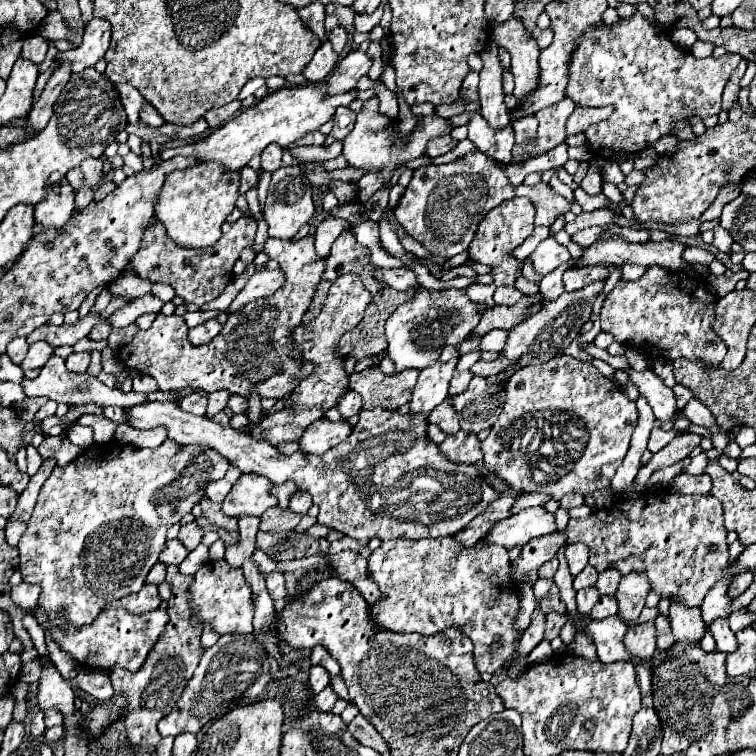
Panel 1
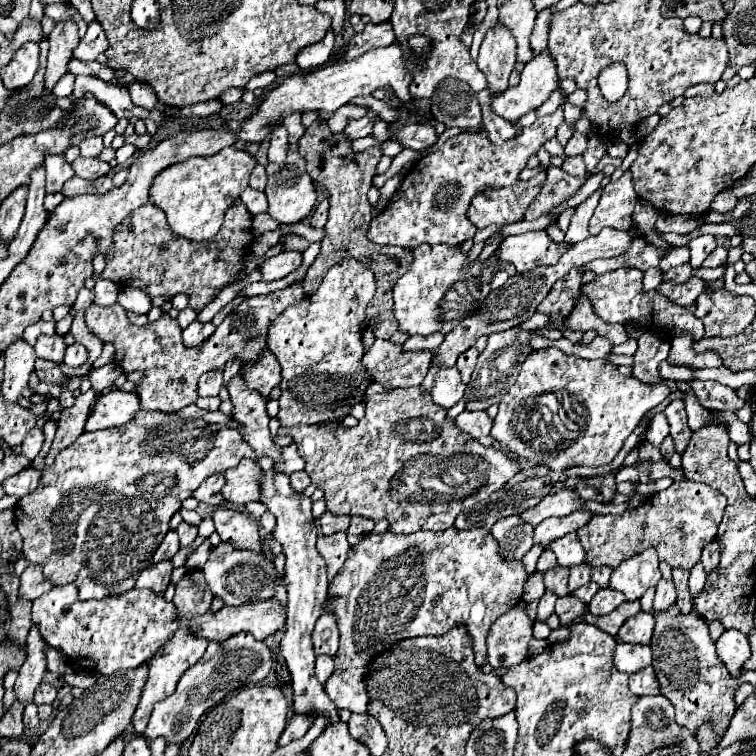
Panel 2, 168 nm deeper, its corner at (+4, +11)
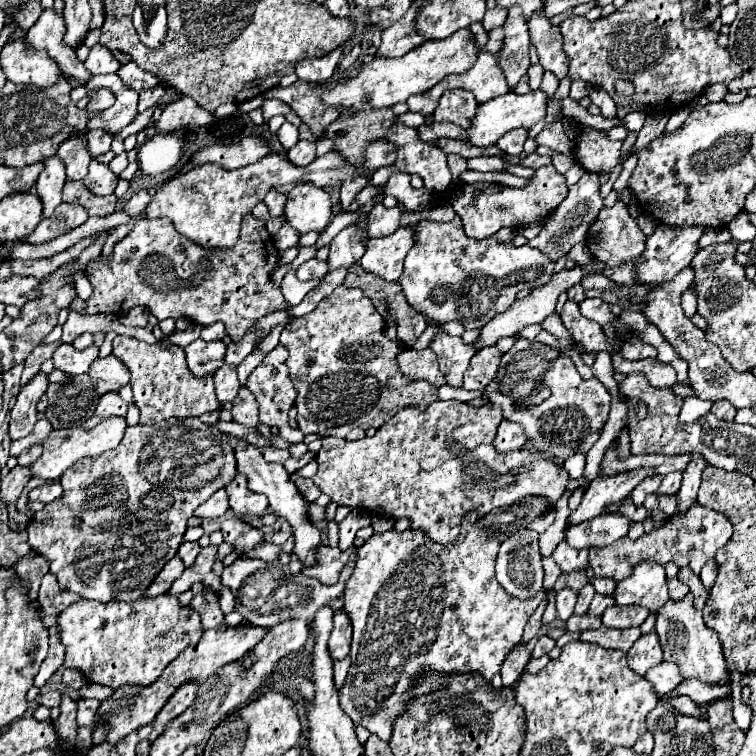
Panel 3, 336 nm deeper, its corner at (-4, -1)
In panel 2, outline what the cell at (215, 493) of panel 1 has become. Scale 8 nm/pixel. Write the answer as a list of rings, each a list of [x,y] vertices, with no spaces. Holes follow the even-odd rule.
[[[216,474],[216,476],[210,476],[208,480],[204,480],[200,484],[200,488],[192,494],[196,500],[204,502],[204,504],[210,504],[210,506],[218,506],[222,504],[222,486],[224,486],[224,474]]]

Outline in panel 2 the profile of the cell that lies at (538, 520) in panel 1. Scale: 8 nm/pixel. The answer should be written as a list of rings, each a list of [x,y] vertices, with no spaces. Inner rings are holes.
[[[562,488],[556,494],[548,494],[542,498],[542,502],[534,508],[528,508],[524,514],[520,514],[528,524],[536,526],[542,520],[550,516],[568,516],[584,506],[584,500],[576,494],[574,488]]]

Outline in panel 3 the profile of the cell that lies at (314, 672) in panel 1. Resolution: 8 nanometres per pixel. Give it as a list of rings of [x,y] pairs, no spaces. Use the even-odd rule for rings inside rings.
[[[348,656],[344,660],[334,662],[334,686],[336,688],[342,688],[344,680],[346,680],[346,674],[348,674],[348,666],[350,666],[350,658]]]

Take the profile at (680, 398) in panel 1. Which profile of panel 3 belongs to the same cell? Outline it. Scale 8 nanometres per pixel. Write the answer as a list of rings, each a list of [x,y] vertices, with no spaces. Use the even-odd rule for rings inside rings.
[[[718,400],[718,402],[714,402],[710,412],[712,412],[716,418],[726,420],[726,422],[732,422],[734,416],[736,416],[736,408],[734,408],[728,400]]]

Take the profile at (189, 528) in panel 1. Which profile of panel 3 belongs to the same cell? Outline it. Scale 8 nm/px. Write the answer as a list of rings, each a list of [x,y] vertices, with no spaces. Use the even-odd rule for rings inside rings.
[[[182,542],[178,548],[178,556],[184,560],[186,566],[192,566],[196,556],[200,552],[200,544],[198,542]]]

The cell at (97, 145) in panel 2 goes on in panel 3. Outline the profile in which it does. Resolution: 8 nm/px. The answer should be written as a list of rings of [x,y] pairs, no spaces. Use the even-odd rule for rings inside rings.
[[[90,130],[86,134],[88,138],[88,152],[92,158],[98,158],[100,154],[110,150],[110,142],[112,142],[112,134],[104,132],[104,130]]]

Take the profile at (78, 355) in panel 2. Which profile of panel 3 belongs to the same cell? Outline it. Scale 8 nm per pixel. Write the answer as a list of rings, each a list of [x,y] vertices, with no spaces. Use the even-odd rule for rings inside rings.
[[[106,356],[106,358],[96,358],[90,364],[88,376],[92,378],[92,384],[98,394],[106,392],[118,392],[122,386],[128,384],[130,372],[120,364],[116,356]]]

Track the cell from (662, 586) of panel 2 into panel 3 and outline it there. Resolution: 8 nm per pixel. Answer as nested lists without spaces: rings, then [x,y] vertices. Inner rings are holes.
[[[670,578],[668,592],[670,592],[670,600],[682,600],[688,594],[688,586],[682,584],[678,578]]]

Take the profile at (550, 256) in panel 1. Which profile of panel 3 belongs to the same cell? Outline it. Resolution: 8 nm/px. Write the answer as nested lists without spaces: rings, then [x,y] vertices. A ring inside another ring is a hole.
[[[456,216],[450,222],[432,222],[422,220],[418,224],[418,238],[416,246],[408,252],[404,260],[404,272],[400,276],[402,292],[406,294],[408,304],[424,314],[430,322],[450,322],[458,320],[466,330],[482,328],[492,316],[504,312],[516,300],[516,294],[524,288],[536,288],[540,284],[546,284],[554,274],[554,262],[548,260],[540,250],[530,246],[512,246],[512,244],[500,244],[496,238],[486,240],[474,240],[468,238],[462,230],[462,220]]]

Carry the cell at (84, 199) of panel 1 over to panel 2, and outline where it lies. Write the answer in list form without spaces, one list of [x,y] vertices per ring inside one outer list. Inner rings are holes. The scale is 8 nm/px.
[[[76,158],[72,162],[72,168],[76,176],[82,176],[86,180],[96,180],[98,176],[106,176],[112,170],[108,162],[102,162],[98,158]]]

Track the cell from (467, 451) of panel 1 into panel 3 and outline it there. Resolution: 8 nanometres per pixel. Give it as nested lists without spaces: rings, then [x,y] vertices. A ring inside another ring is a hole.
[[[506,420],[500,422],[500,426],[496,430],[496,438],[494,438],[496,452],[520,450],[526,442],[528,442],[528,438],[524,436],[524,430],[520,428],[520,424],[512,424]]]

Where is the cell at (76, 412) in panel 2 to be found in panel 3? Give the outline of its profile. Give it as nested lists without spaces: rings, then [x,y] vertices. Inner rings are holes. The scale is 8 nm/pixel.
[[[108,392],[108,394],[100,396],[94,414],[82,424],[82,428],[94,428],[108,416],[126,416],[126,410],[128,410],[128,404],[120,398],[120,394]]]

